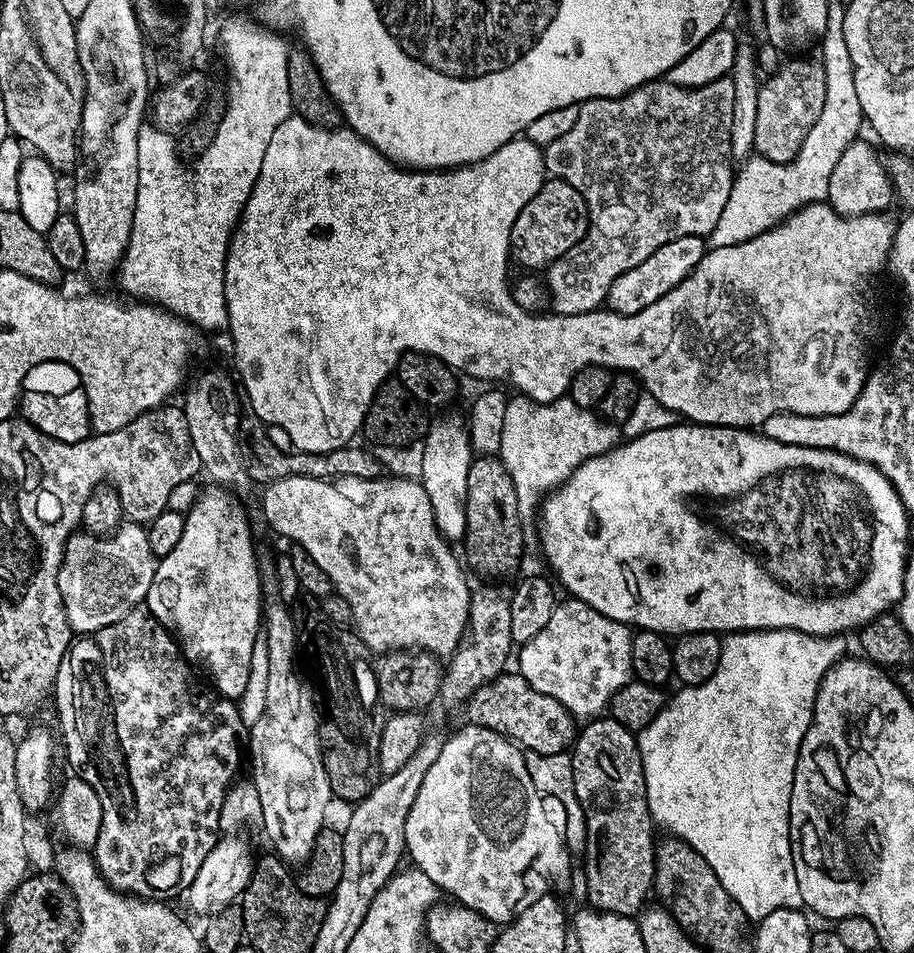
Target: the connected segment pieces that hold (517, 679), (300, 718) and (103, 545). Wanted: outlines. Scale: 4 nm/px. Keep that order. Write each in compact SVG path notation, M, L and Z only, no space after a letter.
M512 670L505 671L504 675L494 678L490 683L481 686L468 699L466 711L468 711L467 723L494 730L498 734L507 736L521 749L536 752L540 756L559 756L567 753L577 738L577 717L571 716L566 710L566 706L562 706L554 698L550 698L546 694L538 694L538 690L534 690L534 686L530 686L530 682L526 682L526 678L522 678Z
M261 551L260 579L262 581L262 639L270 654L270 678L266 678L266 710L262 718L250 725L250 752L252 748L252 773L250 779L258 788L261 798L263 835L276 840L275 855L289 866L300 866L312 856L314 842L320 829L325 827L324 815L328 812L328 803L333 803L332 787L324 769L324 754L320 751L320 722L318 719L318 700L314 688L307 679L300 677L296 669L298 656L298 620L292 617L292 608L282 600L279 584L276 581L276 561L273 553Z
M121 523L111 538L97 538L91 534L80 535L74 534L64 545L64 560L60 564L58 574L58 590L62 594L68 625L76 634L102 630L102 626L110 626L121 620L131 608L143 605L148 598L150 582L154 582L158 563L154 550L150 550L148 529L143 524Z

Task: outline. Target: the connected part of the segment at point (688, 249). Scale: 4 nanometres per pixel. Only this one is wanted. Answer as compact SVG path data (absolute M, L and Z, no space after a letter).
M702 236L674 238L674 242L666 242L666 246L654 250L654 254L646 258L646 262L634 266L634 270L626 270L626 274L622 274L616 279L614 286L610 286L606 301L607 311L629 316L644 312L646 306L654 306L658 298L670 294L670 290L677 288L691 274L705 251L706 240Z

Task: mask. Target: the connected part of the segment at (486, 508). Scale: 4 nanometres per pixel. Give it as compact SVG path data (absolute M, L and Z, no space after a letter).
M477 455L466 478L466 530L462 556L467 567L485 576L488 582L499 581L496 580L499 576L514 575L524 556L523 527L525 525L518 514L518 494L514 490L514 482L499 455Z

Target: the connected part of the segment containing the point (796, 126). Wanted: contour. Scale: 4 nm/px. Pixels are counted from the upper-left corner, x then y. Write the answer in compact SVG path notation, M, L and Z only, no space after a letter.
M794 58L761 83L753 149L768 161L786 164L795 158L825 105L825 68L817 59Z

